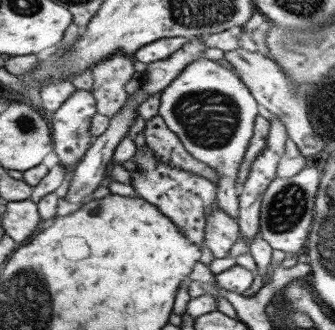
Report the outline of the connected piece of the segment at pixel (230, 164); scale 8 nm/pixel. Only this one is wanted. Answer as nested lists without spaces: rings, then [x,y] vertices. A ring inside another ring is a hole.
[[[206,58],[190,61],[175,79],[160,91],[158,116],[165,122],[169,131],[180,139],[185,151],[188,151],[193,159],[216,171],[216,205],[235,221],[238,214],[237,172],[253,133],[257,107],[255,99],[236,73]]]

